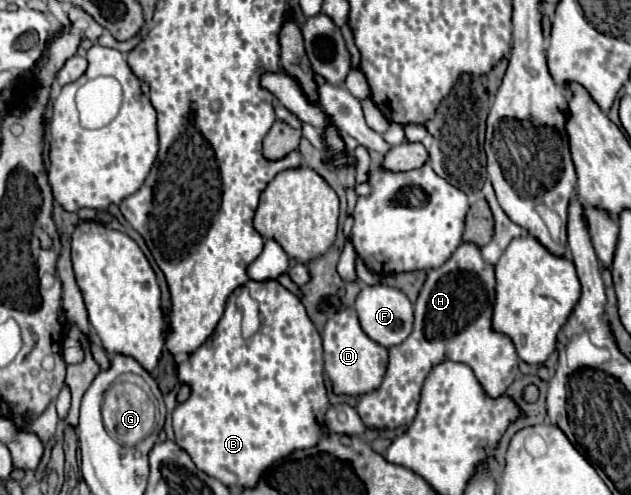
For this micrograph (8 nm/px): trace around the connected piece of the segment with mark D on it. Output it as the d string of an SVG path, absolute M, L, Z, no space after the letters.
M344 308L336 312L326 322L322 340L324 340L324 370L332 382L334 394L362 396L380 386L386 372L386 364L388 364L388 350L366 336L366 332L360 328L360 322L354 310Z

